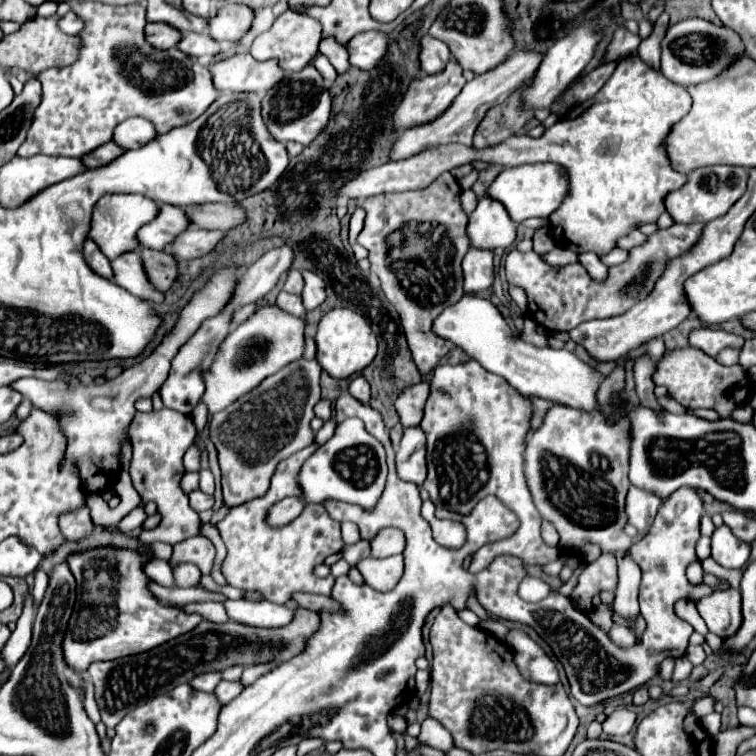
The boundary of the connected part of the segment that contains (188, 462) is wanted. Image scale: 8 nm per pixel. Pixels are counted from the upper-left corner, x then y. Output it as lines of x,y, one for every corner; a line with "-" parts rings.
193,443
193,445
187,449
183,461
185,461
185,467
187,467
189,471
197,471
199,465
201,465
201,449

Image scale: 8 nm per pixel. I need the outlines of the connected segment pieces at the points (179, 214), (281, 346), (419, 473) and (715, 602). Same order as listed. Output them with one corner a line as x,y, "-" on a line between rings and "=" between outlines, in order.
161,205
161,213
157,215
157,221
151,221
141,229
141,245
149,249
165,249
175,241
177,235
181,235
189,227
189,217
181,207
175,205
=
273,305
273,307
259,307
255,315
251,315
245,323
241,323
235,331
231,331
229,337
221,343
221,349
209,373
203,373
207,389
201,401
209,407
209,413
213,415
225,409
237,397
245,395
247,389
257,387
261,379
277,373
287,363
299,359
305,347
303,327
305,327
305,321
301,317
283,313
281,309
=
409,427
403,433
399,451
397,451
397,473
403,481
421,485
427,477
425,465
425,435
421,427
=
739,589
713,591
697,601
697,611
711,633
719,637
733,635
741,627
741,593

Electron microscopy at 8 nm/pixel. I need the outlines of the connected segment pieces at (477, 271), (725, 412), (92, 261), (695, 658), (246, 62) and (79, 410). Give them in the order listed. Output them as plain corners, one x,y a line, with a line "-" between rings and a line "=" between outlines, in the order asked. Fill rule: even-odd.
469,247
463,257
465,293
479,293
493,285
493,251
=
693,347
667,351
665,357
659,361
653,379
655,379
655,385
667,387
669,395
677,403
681,403
685,409
689,409
689,411
715,409
721,417
729,417
753,393
751,375
739,363
725,367
725,365
717,363
711,355
703,353
701,349
693,349
-
737,389
739,389
739,401
735,401
=
89,239
85,243
85,259
89,261
89,267
93,267
95,273
99,273
105,279
113,277
113,269
111,269
111,261
101,253
101,249
97,249
97,243
93,239
=
689,645
685,656
693,664
693,666
702,664
706,659
706,653
702,645
=
233,55
223,61
217,61
209,67
213,75
213,85
219,93
225,91
255,91
265,93
277,81
281,81
283,71
277,61
255,61
247,55
=
227,267
217,271
209,283
193,295
189,305
181,311
181,317
175,325
175,329
161,341
161,345
141,363
125,369
119,377
105,381
103,385
81,385
81,383
69,383
63,379
57,381
41,381
41,379
19,379
11,383
13,389
17,389
21,395
29,397
35,409
47,411
53,417
57,417
59,427
67,439
65,459
61,461
61,469
65,469
69,463
75,465
77,477
81,481
81,489
85,493
103,493
115,485
115,477
121,471
119,453
121,445
127,443
127,427
133,421
137,409
135,401
141,397
151,397
159,387
165,383
165,377
169,373
171,359
179,351
179,347
199,329
201,321
205,317
211,317
213,313
219,313
227,303
235,289
239,275
235,267

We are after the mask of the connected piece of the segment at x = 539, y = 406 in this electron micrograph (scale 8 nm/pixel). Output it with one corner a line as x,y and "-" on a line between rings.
531,399
533,401
533,407
535,407
535,413
533,413
533,419
531,419
531,429
537,429
537,425
541,425
541,417
545,415
545,411
553,405
549,401
541,401
541,399

